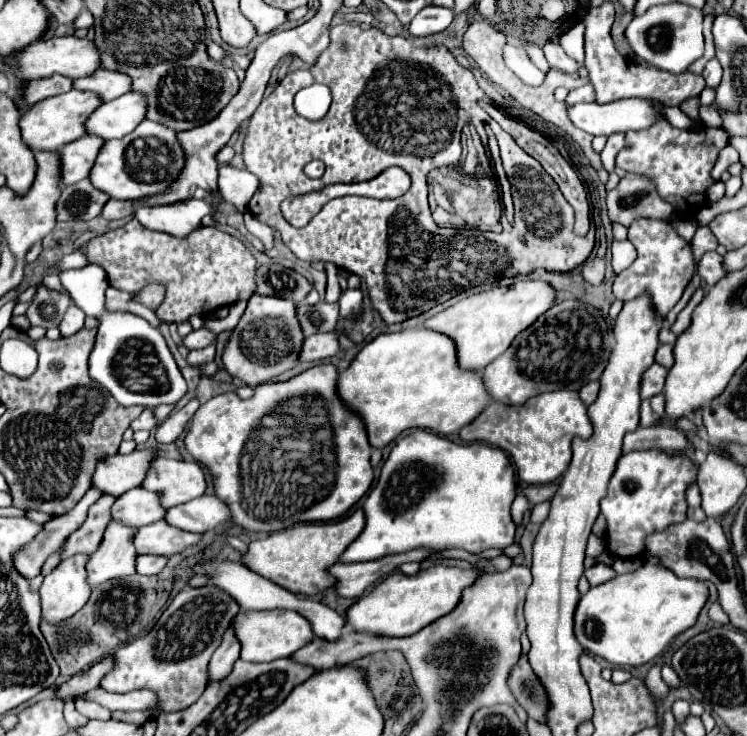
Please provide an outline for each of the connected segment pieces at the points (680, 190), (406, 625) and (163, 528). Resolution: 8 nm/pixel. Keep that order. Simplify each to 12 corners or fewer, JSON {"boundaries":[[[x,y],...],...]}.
{"boundaries":[[[665,119],[625,133],[617,167],[693,215],[729,135]],[[481,569],[391,573],[347,627],[407,637],[459,605]],[[167,521],[145,525],[135,535],[137,553],[175,555],[201,535]]]}

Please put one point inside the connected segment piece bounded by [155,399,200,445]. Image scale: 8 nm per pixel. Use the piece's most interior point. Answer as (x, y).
(172, 427)

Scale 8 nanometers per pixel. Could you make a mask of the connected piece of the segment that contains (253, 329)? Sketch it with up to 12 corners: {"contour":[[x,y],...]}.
{"contour":[[251,295],[223,353],[257,387],[297,363],[295,303]]}

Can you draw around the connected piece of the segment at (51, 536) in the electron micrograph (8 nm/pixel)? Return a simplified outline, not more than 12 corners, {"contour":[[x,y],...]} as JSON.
{"contour":[[91,487],[73,511],[45,523],[15,557],[17,571],[37,577],[47,557],[81,527],[101,495]]}

